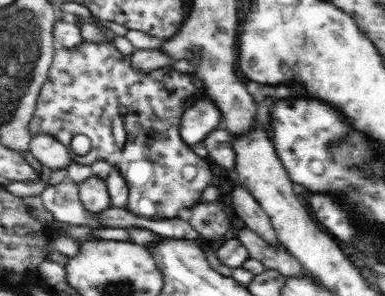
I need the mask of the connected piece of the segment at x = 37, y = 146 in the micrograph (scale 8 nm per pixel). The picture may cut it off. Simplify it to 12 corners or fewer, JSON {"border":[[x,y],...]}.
{"border":[[33,135],[28,150],[51,170],[68,166],[70,152],[59,139]]}

